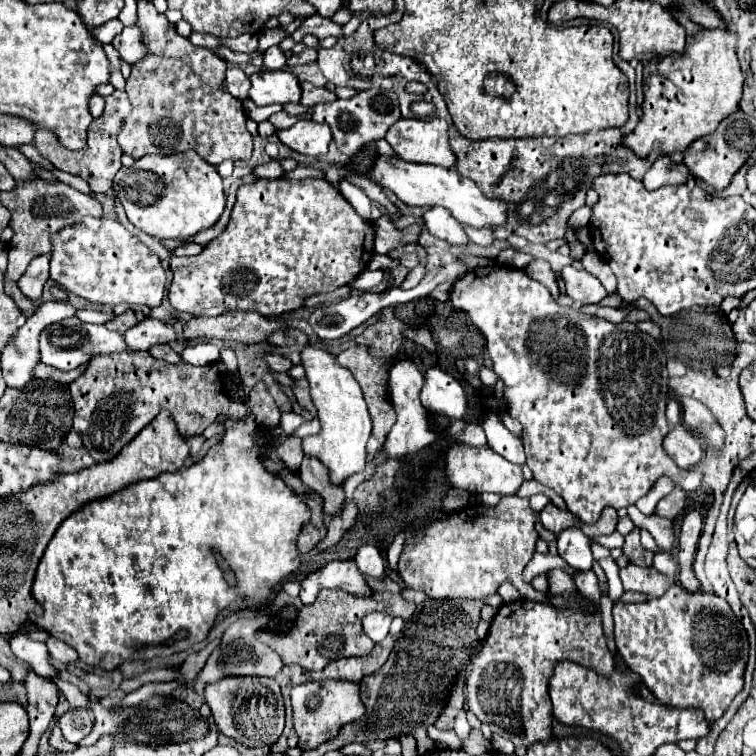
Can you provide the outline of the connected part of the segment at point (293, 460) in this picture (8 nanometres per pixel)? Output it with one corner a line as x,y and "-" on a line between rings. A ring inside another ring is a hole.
288,436
278,448
278,456
282,458
282,462
288,466
288,470
292,470
294,474
298,472
298,466
302,462
302,440
298,436

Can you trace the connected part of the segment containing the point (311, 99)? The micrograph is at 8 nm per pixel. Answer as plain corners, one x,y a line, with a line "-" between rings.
300,82
300,88
302,88
302,98
300,98
300,104
312,108
320,102
334,102
336,100
336,94
328,88
318,88
310,82

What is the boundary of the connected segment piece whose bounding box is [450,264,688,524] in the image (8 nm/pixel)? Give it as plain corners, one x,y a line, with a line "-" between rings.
490,264
490,266
480,266
474,268
470,272
466,272
464,278
460,278
454,286
452,286
452,294
450,294
450,302
458,308
458,310
466,310
466,314
470,316
472,324
478,326
480,330
486,328
488,332
486,336
486,348
488,348
488,356
494,362
494,372
498,374
498,378
504,380
504,400
508,404
508,412
512,418
516,418
522,424
522,444
526,450
526,464
532,470
534,478
552,488
556,494
560,494
566,502
566,508
576,514
582,522
586,524
594,524
600,518
600,512
604,506
612,506
612,508
628,508
630,504
634,504
640,496
644,496
654,482
666,474
674,480
676,484
676,476
688,472
688,470
680,470
674,466
674,462
670,462
670,456
666,454
662,442
668,428
664,410
666,410
666,402
668,402
668,370
666,370
666,354
660,346
658,340
654,340
650,334
642,332
636,324
632,322
620,322
620,324
612,324
606,322
602,318
596,316
584,316
584,314
574,314
570,320
566,320
564,324
556,322
558,314
562,312
562,308
552,300
550,292
536,282
534,278
530,278
524,270
520,268
508,268
508,266
500,266
500,264

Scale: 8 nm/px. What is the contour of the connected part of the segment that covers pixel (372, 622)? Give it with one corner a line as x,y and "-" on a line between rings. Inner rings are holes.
370,612
370,614
366,614
362,618
362,628
364,628
364,634
370,636
374,642
382,642
388,636
390,622
392,622
392,616
390,614

